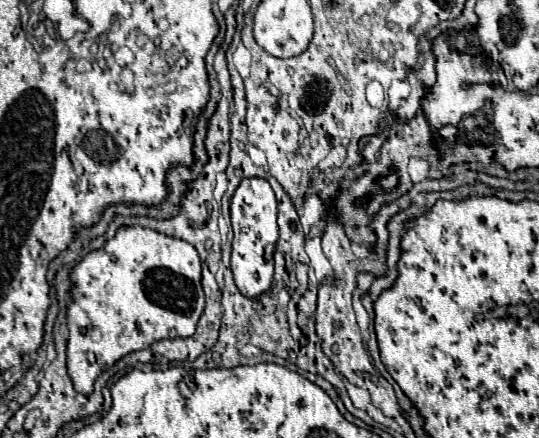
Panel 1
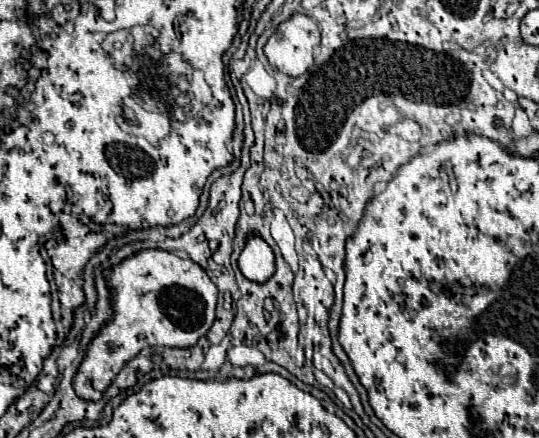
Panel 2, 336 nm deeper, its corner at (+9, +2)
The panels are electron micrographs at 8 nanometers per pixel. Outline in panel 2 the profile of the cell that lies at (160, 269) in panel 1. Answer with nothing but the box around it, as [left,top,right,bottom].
[73,249,217,401]

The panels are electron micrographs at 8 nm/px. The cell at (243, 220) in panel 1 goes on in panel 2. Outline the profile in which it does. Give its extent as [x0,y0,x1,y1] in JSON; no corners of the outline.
[239,237,275,283]

